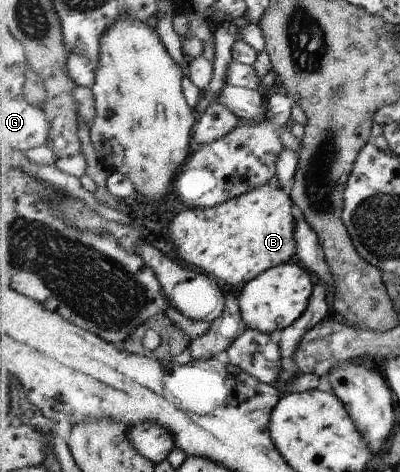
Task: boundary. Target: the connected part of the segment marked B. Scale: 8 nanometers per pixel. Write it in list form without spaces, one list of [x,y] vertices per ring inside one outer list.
[[[277,178],[213,208],[187,209],[171,224],[171,238],[187,262],[204,268],[227,289],[241,290],[265,270],[295,254],[295,216],[290,194]]]

